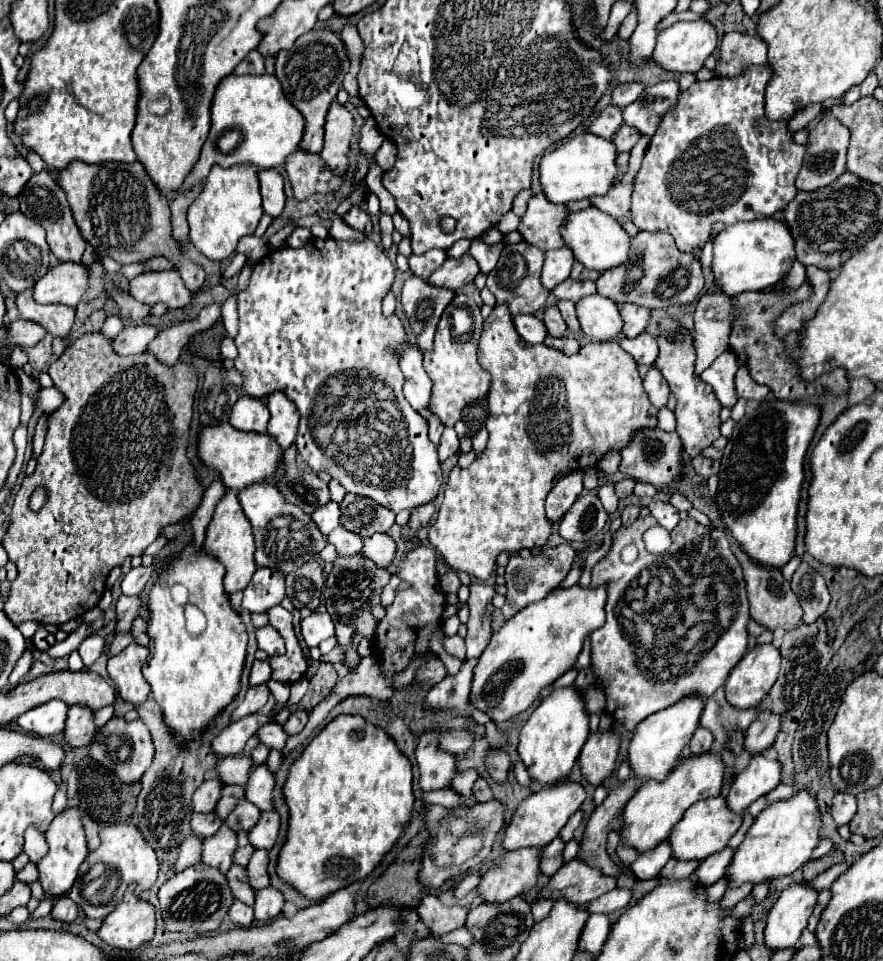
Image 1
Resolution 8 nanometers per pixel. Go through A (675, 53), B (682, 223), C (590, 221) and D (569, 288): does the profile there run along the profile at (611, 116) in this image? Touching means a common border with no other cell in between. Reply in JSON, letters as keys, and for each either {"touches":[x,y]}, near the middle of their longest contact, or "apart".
{"A":"apart","B":"apart","C":"apart","D":"apart"}

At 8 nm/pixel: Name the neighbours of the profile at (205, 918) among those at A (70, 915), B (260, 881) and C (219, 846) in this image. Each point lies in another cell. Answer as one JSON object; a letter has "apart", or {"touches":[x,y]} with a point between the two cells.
{"A":"apart","B":"apart","C":{"touches":[212,867]}}

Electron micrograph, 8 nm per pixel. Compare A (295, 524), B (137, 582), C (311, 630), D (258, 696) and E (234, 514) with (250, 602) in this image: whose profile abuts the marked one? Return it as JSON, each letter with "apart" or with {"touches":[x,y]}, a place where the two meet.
{"A":{"touches":[272,569]},"B":"apart","C":"apart","D":"apart","E":{"touches":[250,580]}}

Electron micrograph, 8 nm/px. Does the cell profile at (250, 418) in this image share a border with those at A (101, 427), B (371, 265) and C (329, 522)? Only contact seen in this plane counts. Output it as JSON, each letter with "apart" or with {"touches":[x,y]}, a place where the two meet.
{"A":"apart","B":{"touches":[252,396]},"C":"apart"}

